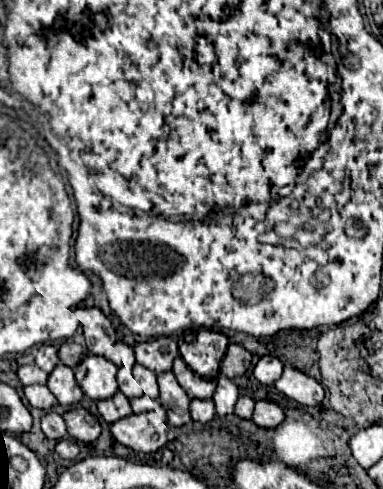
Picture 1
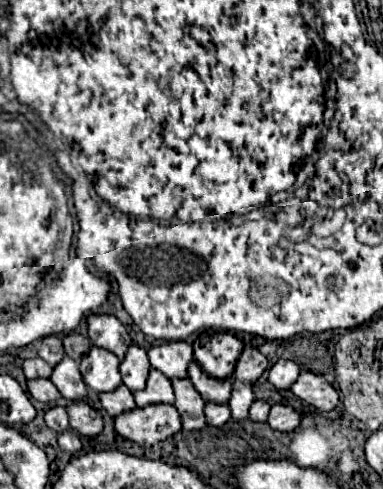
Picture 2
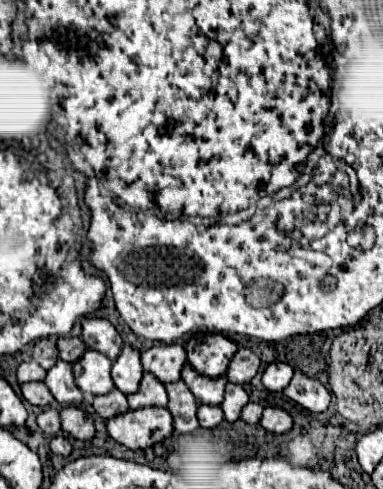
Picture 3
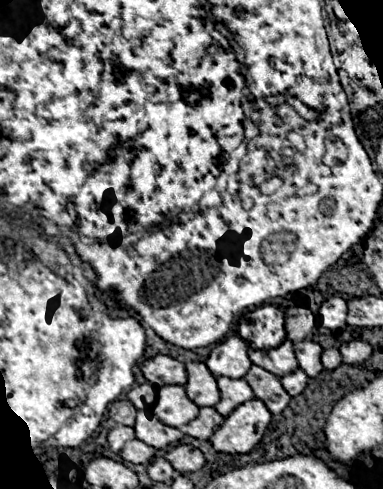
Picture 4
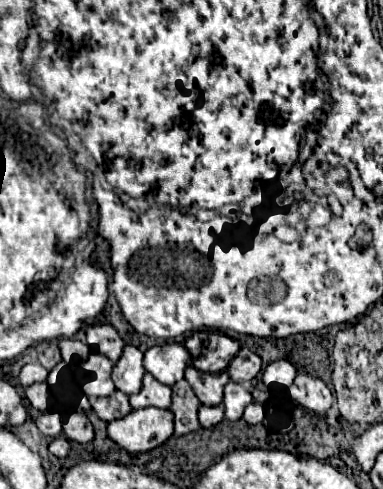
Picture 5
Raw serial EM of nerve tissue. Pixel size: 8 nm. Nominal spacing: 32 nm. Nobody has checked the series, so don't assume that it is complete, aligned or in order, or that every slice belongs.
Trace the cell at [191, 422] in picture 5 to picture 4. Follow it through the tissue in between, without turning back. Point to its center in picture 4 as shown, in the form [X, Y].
[264, 386]

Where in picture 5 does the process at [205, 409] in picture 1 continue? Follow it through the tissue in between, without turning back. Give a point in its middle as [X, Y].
[208, 416]

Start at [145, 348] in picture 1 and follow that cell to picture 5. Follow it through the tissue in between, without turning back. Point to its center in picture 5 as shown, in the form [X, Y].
[167, 363]

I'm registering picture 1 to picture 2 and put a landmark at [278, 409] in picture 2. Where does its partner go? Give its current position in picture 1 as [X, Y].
[264, 405]

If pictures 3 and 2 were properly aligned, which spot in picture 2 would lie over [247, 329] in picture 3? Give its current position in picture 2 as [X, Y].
[255, 327]

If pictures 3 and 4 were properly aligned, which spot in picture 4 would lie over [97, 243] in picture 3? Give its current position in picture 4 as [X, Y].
[110, 292]

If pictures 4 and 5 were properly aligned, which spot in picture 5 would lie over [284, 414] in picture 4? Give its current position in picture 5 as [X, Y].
[184, 437]

